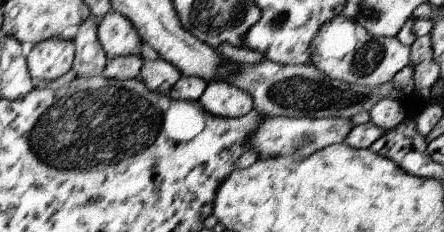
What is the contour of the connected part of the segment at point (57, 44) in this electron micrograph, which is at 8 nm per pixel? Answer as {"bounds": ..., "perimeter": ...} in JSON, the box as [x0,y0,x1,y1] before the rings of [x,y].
{"bounds":[27,38,75,81],"perimeter":[[[50,38],[34,45],[27,58],[30,77],[36,81],[54,81],[73,68],[75,60],[73,40]]]}

